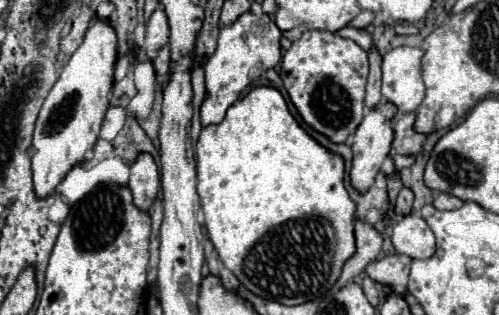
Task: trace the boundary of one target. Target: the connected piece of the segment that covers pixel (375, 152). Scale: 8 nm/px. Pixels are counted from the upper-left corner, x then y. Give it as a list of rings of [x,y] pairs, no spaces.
[[[392,103],[378,105],[378,107],[374,107],[374,109],[368,111],[368,115],[360,123],[358,131],[354,133],[350,183],[352,183],[352,187],[356,191],[360,191],[360,195],[364,195],[364,191],[368,191],[368,187],[374,183],[374,177],[378,175],[384,159],[390,153],[390,143],[392,143],[392,137],[394,137],[394,131],[392,131],[392,117],[394,117],[394,113],[396,113],[396,107]]]

